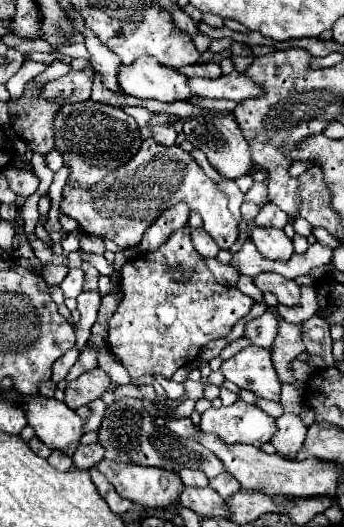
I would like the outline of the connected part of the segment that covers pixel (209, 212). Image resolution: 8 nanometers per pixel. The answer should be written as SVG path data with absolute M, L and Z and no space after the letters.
M151 138L141 144L139 152L127 164L105 176L105 180L89 188L89 192L83 188L73 188L73 184L67 182L59 206L61 212L73 218L83 232L109 238L125 249L141 242L143 232L159 218L165 208L183 200L193 212L203 216L203 228L219 248L227 250L237 242L237 220L227 208L227 196L213 180L207 178L191 154L179 146L161 146Z

